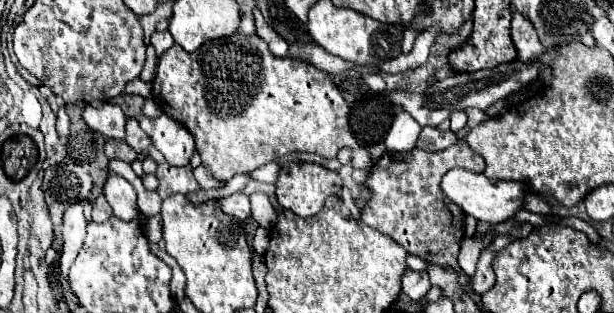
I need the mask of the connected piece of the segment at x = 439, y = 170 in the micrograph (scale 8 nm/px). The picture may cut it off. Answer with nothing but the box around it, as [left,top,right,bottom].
[361,140,485,285]

